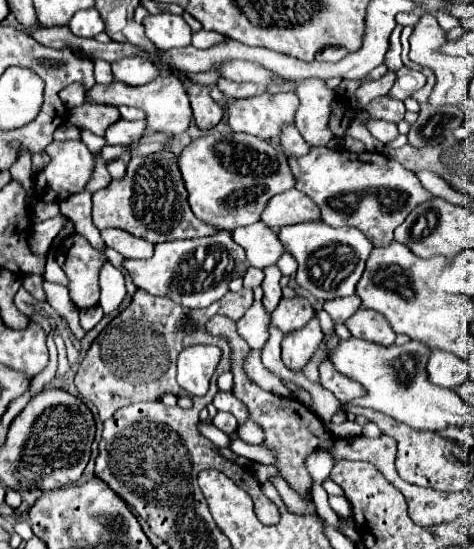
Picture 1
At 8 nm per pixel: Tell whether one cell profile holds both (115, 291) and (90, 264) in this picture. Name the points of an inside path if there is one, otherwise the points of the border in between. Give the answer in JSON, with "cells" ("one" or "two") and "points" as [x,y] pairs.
{"cells":"two","points":[[99,305],[101,295],[101,289],[99,284],[100,271],[102,270],[102,267],[108,262]]}

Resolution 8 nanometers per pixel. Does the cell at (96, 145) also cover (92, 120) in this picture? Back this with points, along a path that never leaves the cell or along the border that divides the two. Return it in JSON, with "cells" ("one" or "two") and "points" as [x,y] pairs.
{"cells":"two","points":[[81,130],[88,130],[89,132],[94,133],[94,135],[104,138]]}

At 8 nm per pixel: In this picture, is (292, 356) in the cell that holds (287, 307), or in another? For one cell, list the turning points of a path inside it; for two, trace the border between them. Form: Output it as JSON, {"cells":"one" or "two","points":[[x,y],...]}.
{"cells":"two","points":[[285,334],[302,329],[315,316]]}

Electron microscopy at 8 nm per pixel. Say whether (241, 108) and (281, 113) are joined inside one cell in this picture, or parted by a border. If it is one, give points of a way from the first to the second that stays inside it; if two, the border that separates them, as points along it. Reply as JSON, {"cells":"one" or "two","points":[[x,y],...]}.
{"cells":"one","points":[[261,107]]}

